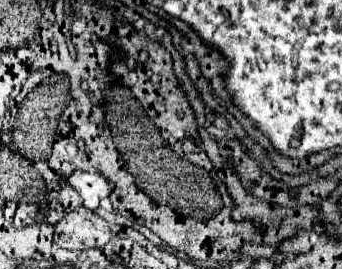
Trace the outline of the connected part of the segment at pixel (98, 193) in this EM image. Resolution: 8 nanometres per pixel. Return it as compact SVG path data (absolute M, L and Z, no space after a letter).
M75 171L69 175L67 183L83 197L83 205L87 203L99 203L101 199L109 197L113 191L113 183L107 181L101 173L83 173Z

